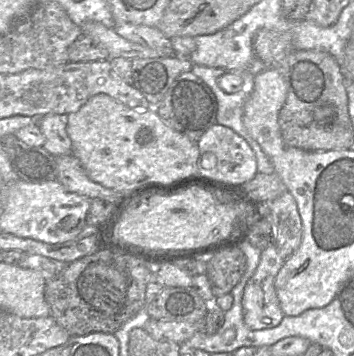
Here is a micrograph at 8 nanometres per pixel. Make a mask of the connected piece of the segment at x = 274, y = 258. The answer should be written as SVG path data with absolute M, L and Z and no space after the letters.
M269 245L266 249L262 250L260 262L248 280L242 299L243 305L243 319L245 324L251 330L262 330L276 327L284 318L284 313L279 305L275 290L275 277L283 266L286 259L283 259L275 246Z

